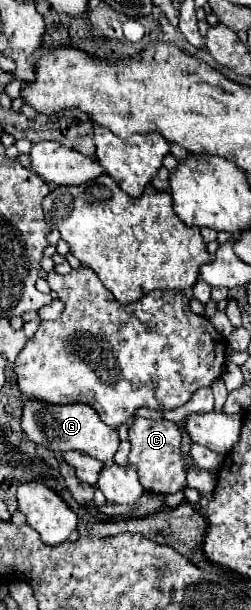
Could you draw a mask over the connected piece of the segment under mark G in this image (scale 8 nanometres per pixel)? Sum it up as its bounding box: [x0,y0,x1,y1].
[22,400,120,464]

